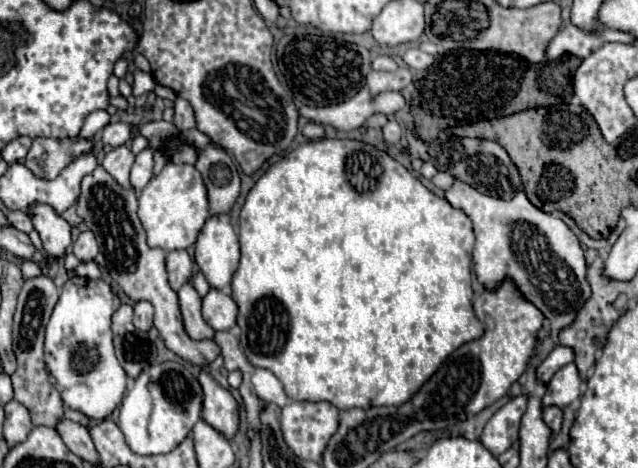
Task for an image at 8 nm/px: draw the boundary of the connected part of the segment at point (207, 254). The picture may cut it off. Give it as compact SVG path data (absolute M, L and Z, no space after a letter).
M228 214L206 220L196 242L194 260L212 288L222 290L230 284L240 262L240 246Z

